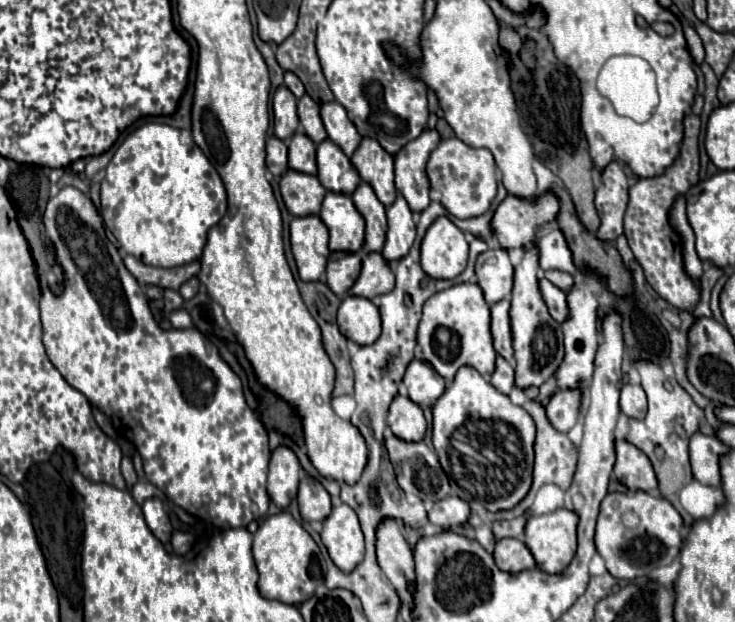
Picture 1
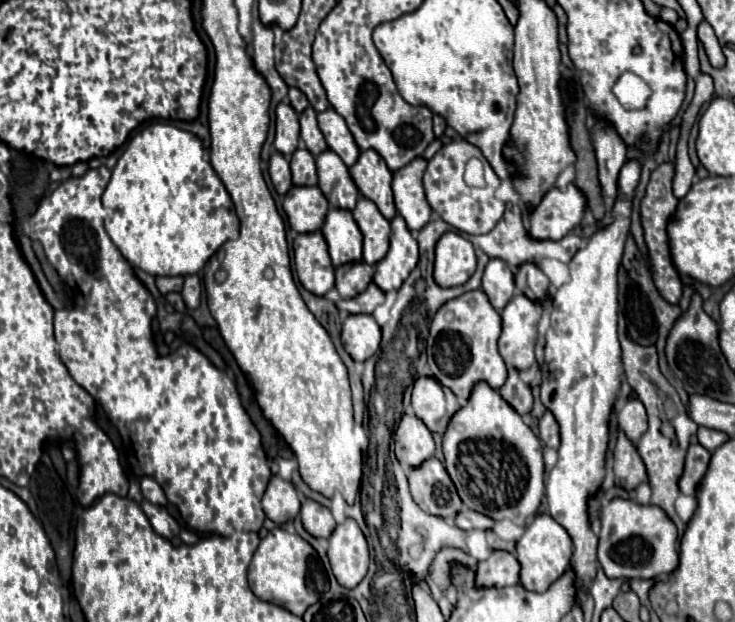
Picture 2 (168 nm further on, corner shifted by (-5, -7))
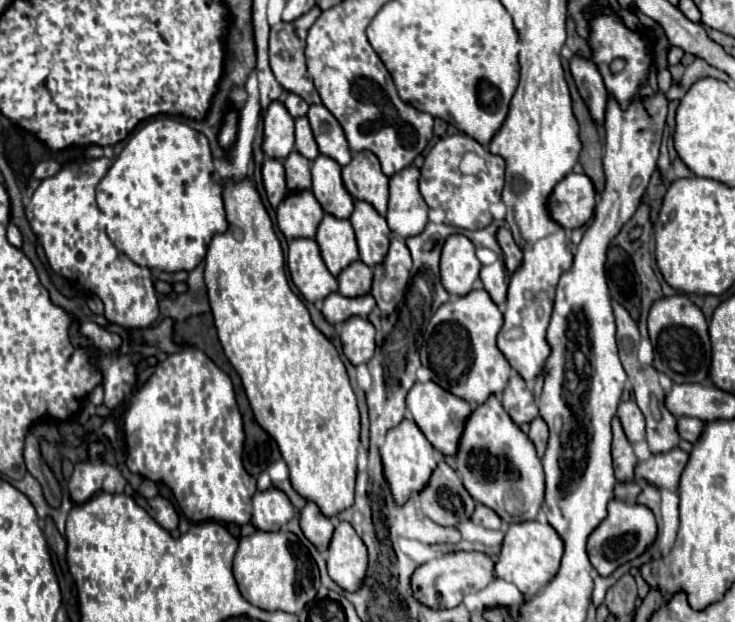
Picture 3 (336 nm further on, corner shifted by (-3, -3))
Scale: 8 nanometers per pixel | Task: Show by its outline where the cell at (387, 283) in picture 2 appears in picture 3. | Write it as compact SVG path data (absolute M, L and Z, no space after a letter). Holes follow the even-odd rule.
M394 238L384 262L374 266L374 282L370 292L384 316L388 316L402 300L404 288L410 278L410 268L412 258L406 242L402 238Z

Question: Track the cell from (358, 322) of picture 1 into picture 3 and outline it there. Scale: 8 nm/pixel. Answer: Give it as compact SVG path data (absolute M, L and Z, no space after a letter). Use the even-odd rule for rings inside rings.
M352 316L342 324L342 348L346 358L358 366L364 364L372 358L376 342L374 342L374 326L368 318L360 318L360 316Z

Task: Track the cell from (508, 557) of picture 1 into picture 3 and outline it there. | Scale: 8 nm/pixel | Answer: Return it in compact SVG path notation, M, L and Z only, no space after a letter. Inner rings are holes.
M450 552L442 558L434 558L416 570L412 576L412 588L416 590L416 598L420 602L428 602L428 606L458 606L464 594L474 594L486 588L496 580L496 562L482 552Z

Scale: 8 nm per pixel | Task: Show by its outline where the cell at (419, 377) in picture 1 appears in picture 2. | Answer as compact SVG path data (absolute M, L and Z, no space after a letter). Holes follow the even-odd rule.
M420 376L412 390L414 414L428 426L430 432L444 434L450 418L458 412L460 404L446 404L444 390L438 380Z

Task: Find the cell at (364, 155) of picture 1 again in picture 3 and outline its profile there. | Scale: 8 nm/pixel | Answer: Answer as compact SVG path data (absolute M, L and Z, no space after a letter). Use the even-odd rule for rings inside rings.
M364 150L352 156L352 162L342 168L346 190L364 202L370 202L380 216L388 208L388 176L382 172L376 154Z

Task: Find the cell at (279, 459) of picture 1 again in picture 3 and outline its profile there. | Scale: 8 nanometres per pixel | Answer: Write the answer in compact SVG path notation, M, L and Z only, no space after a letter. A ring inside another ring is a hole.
M268 488L252 498L252 524L258 530L280 530L294 516L294 506L284 490Z

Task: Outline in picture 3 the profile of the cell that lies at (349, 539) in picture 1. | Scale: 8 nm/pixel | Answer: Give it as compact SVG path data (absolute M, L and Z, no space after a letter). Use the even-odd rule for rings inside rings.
M340 522L334 530L328 558L330 578L346 592L356 592L366 576L368 552L350 522Z

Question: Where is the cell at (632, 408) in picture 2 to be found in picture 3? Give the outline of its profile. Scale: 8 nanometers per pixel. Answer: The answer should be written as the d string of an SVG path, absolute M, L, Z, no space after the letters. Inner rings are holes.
M634 400L620 402L618 418L620 418L620 422L624 426L624 432L626 432L630 442L644 440L644 414L640 412L640 408L636 406Z

